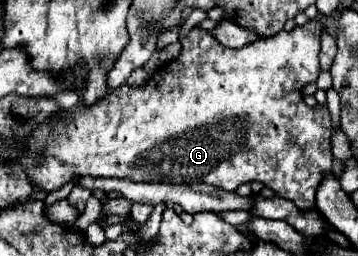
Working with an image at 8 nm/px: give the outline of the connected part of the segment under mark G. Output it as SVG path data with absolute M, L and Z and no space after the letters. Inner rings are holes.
M309 20L291 32L281 30L271 38L259 38L253 46L231 50L215 42L211 32L193 28L181 40L181 54L167 66L159 66L151 84L133 88L123 84L107 102L99 102L95 110L83 114L83 104L71 112L63 112L63 126L55 134L55 142L47 146L43 166L35 170L31 162L17 158L27 170L33 186L53 192L73 176L93 178L127 178L131 182L167 182L197 184L205 182L235 192L241 184L261 182L279 196L295 202L299 210L315 208L315 190L325 172L331 172L331 116L325 106L309 108L303 102L303 88L315 82L319 68L323 22ZM75 114L75 122L67 126L67 118Z

